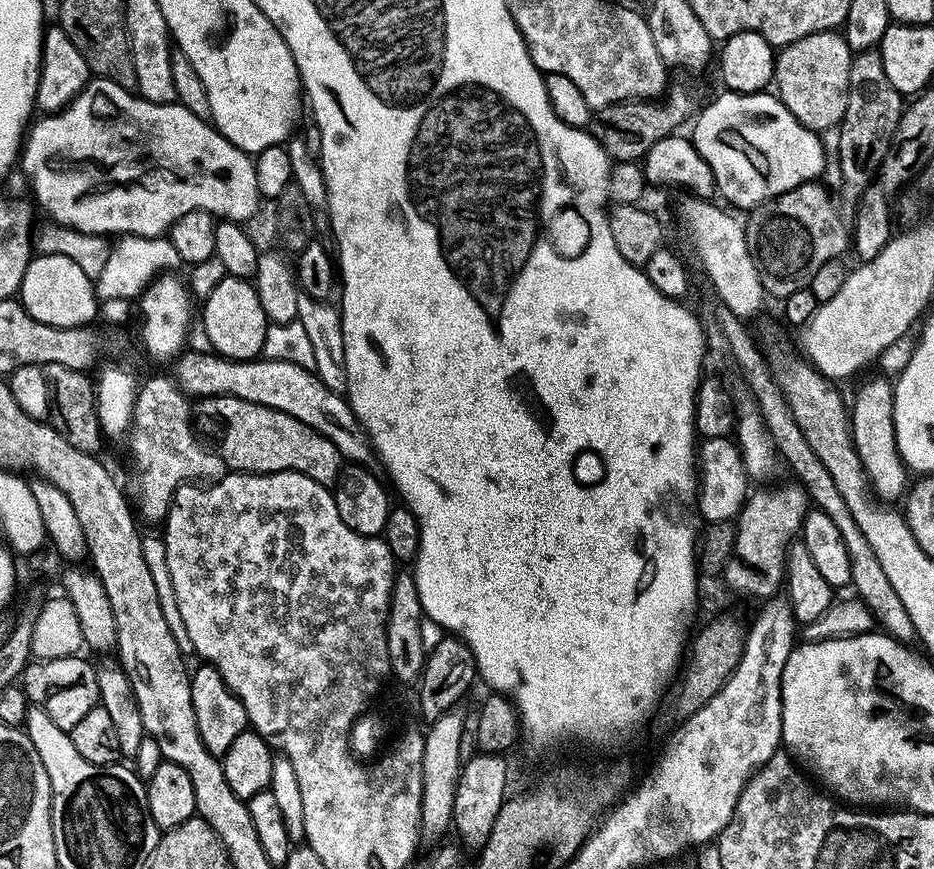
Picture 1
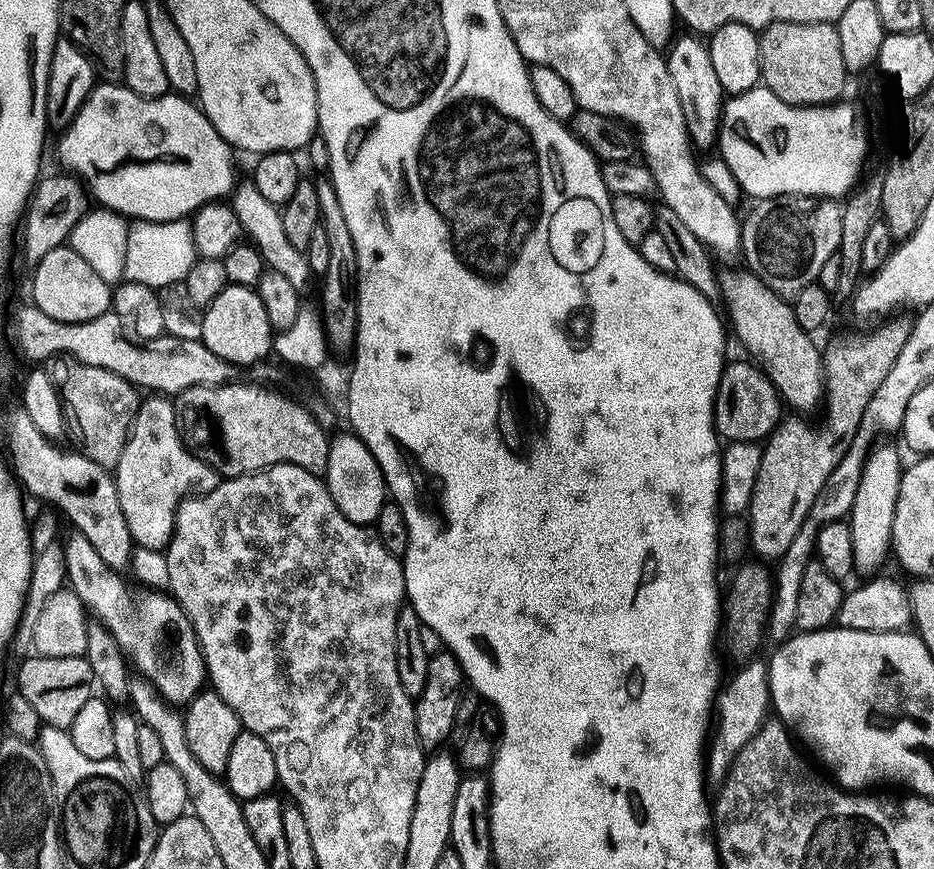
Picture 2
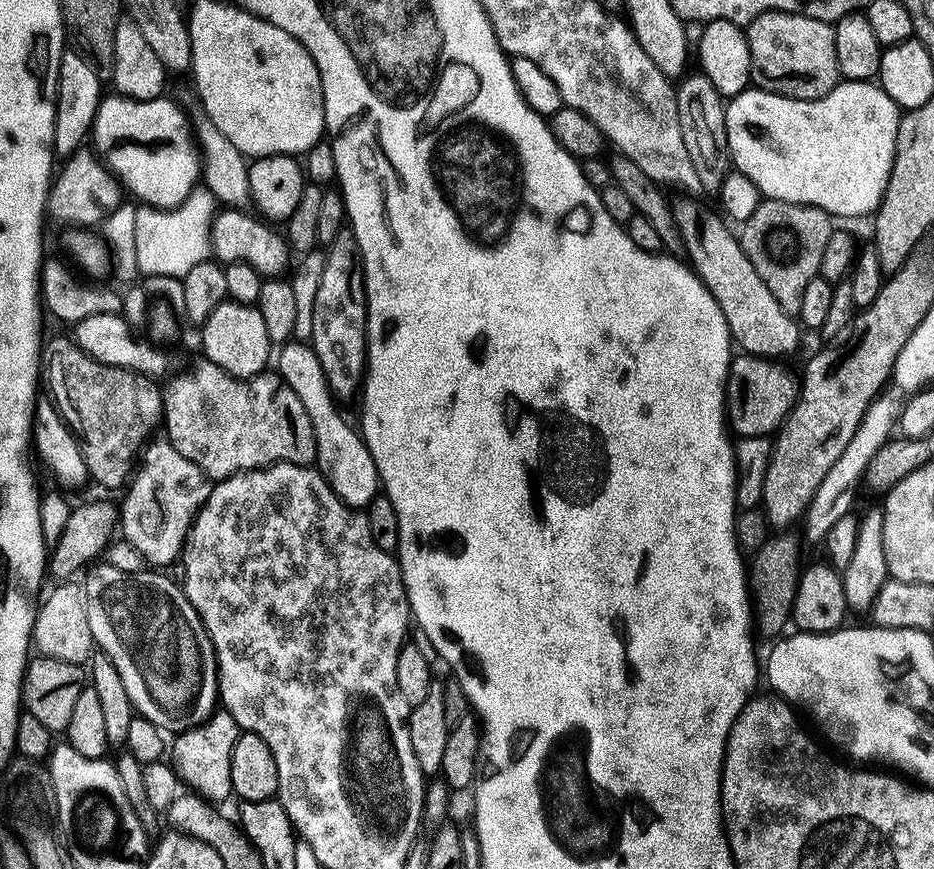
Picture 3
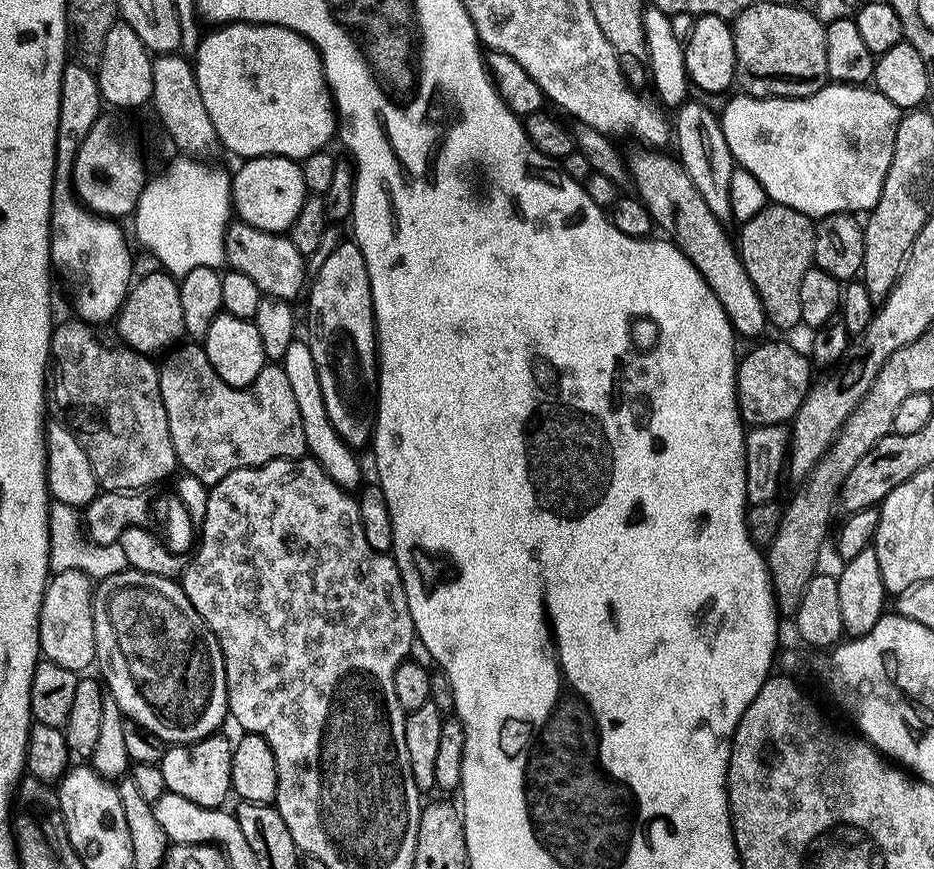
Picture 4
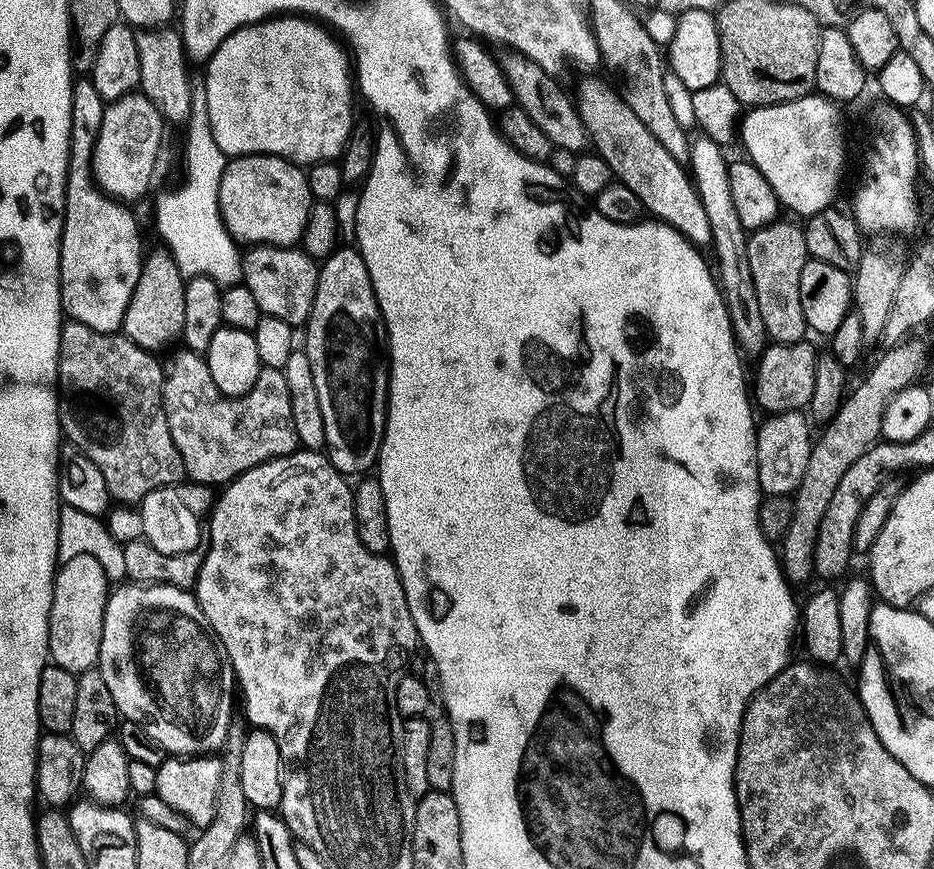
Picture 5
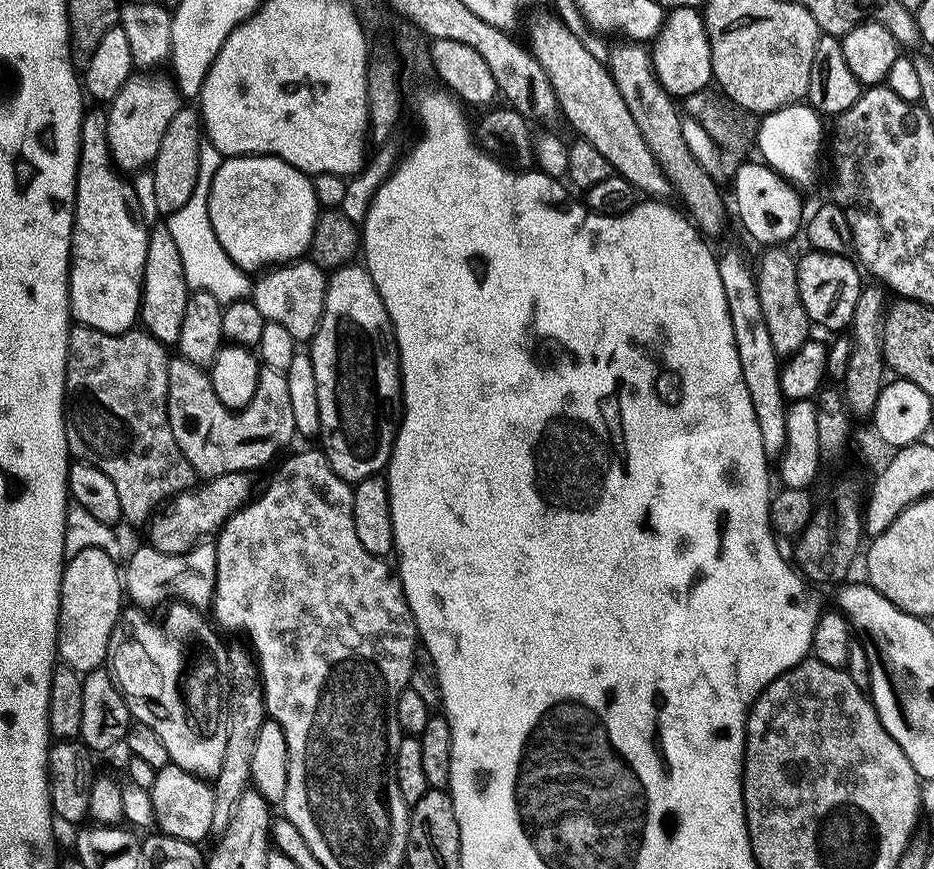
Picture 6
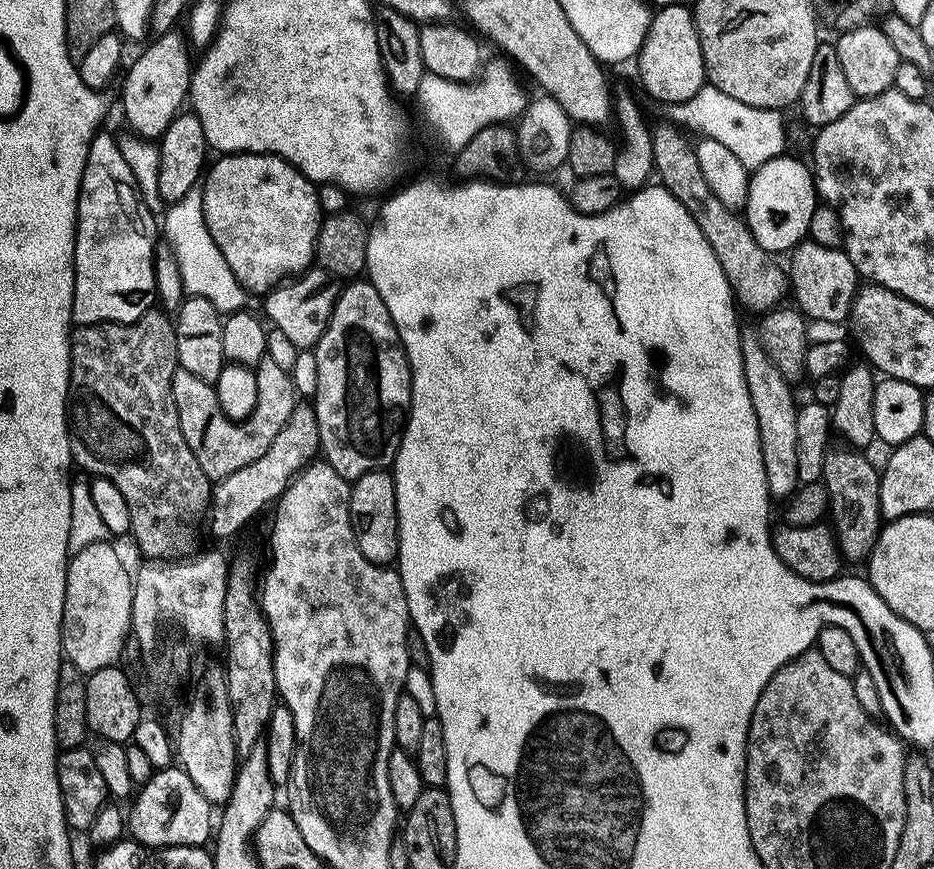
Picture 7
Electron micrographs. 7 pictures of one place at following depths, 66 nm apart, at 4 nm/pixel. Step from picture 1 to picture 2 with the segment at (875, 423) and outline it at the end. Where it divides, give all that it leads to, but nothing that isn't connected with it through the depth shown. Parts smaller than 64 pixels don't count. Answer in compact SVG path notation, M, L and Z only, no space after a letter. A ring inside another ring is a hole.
M890 445L873 447L868 461L864 463L862 482L858 486L858 498L852 507L850 527L854 538L854 562L856 572L864 578L872 578L884 568L888 556L893 555L892 535L894 518L898 514L898 494L900 493L900 452Z

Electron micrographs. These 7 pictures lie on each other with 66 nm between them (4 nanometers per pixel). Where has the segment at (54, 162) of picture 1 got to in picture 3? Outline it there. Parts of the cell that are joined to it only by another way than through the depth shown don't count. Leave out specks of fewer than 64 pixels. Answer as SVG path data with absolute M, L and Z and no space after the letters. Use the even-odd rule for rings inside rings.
M119 94L109 95L100 102L90 135L93 141L96 139L94 148L100 154L133 144L133 148L117 150L114 175L129 197L137 196L141 205L165 210L184 205L202 180L202 153L194 143L193 125L188 125L187 114L168 99L142 102L127 100Z

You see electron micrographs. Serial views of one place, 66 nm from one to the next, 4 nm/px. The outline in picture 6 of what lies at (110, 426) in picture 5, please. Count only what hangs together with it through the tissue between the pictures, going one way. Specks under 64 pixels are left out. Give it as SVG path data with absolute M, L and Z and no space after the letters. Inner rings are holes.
M76 326L68 333L64 413L68 450L77 461L102 470L114 482L127 523L147 525L161 506L198 484L194 466L182 454L170 426L168 352L145 330L115 336Z

